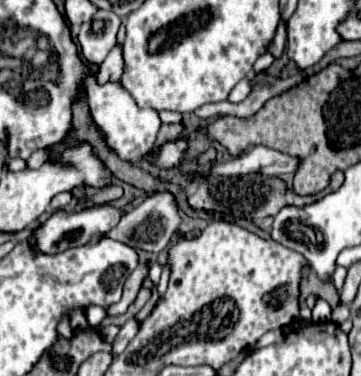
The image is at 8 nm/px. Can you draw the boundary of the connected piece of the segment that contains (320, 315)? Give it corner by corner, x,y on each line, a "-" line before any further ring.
317,303
313,307
313,323
323,323
323,321
331,321
331,307
329,303

